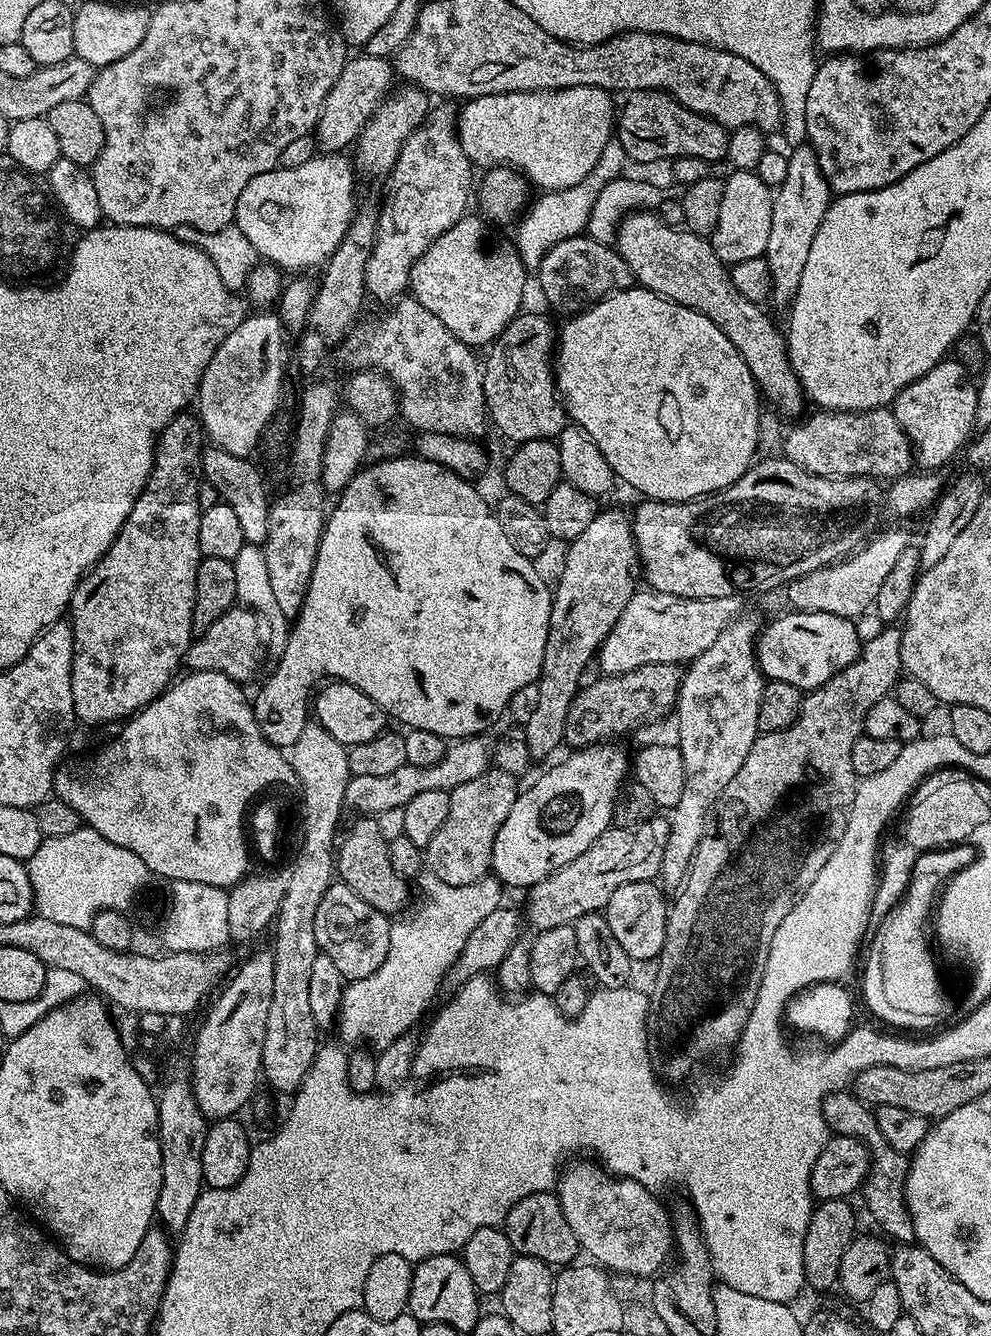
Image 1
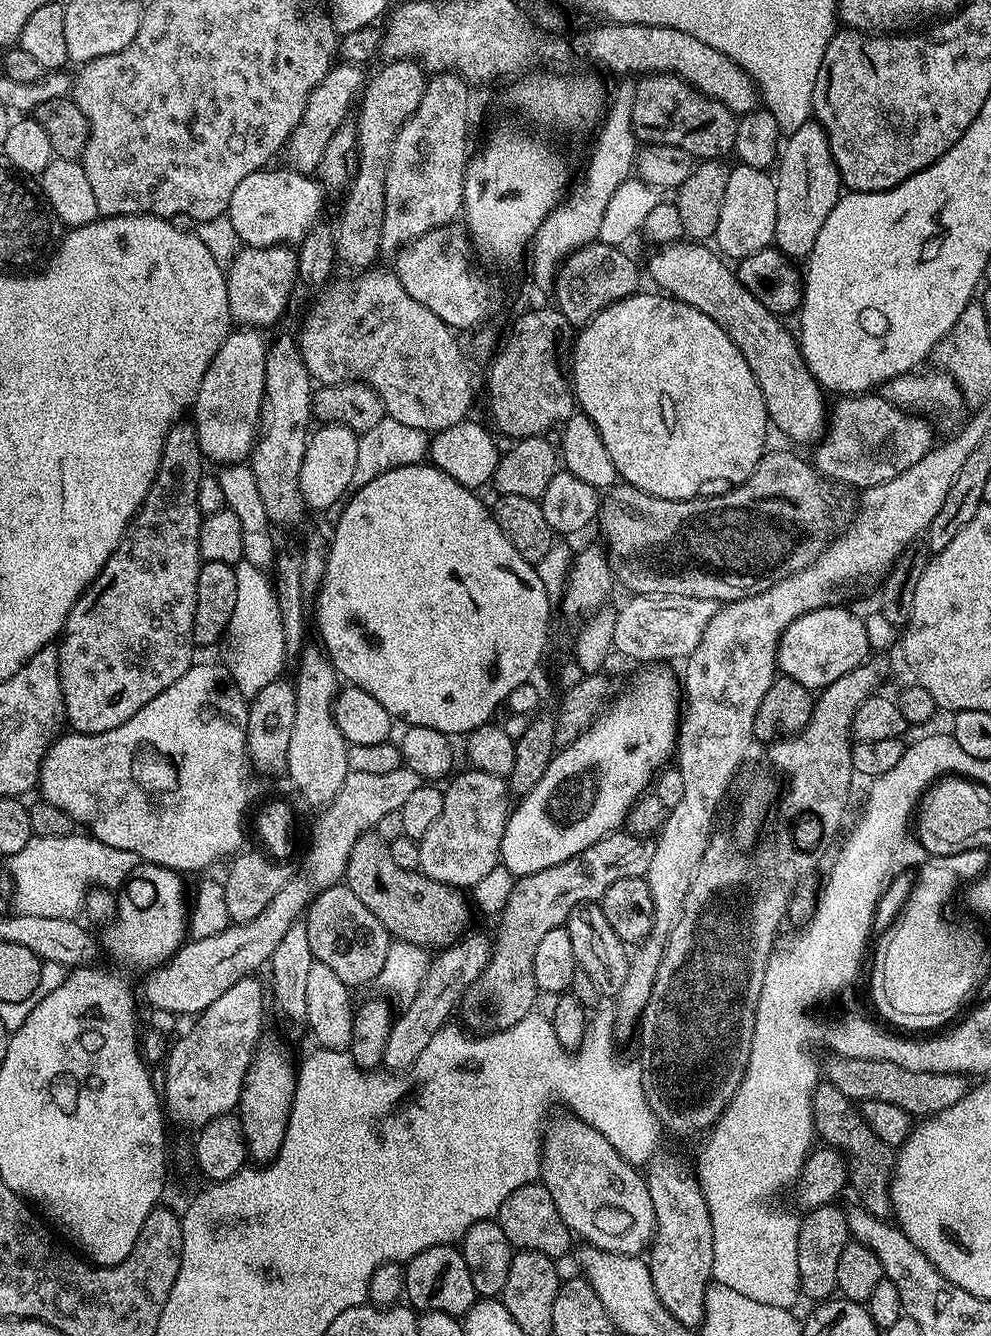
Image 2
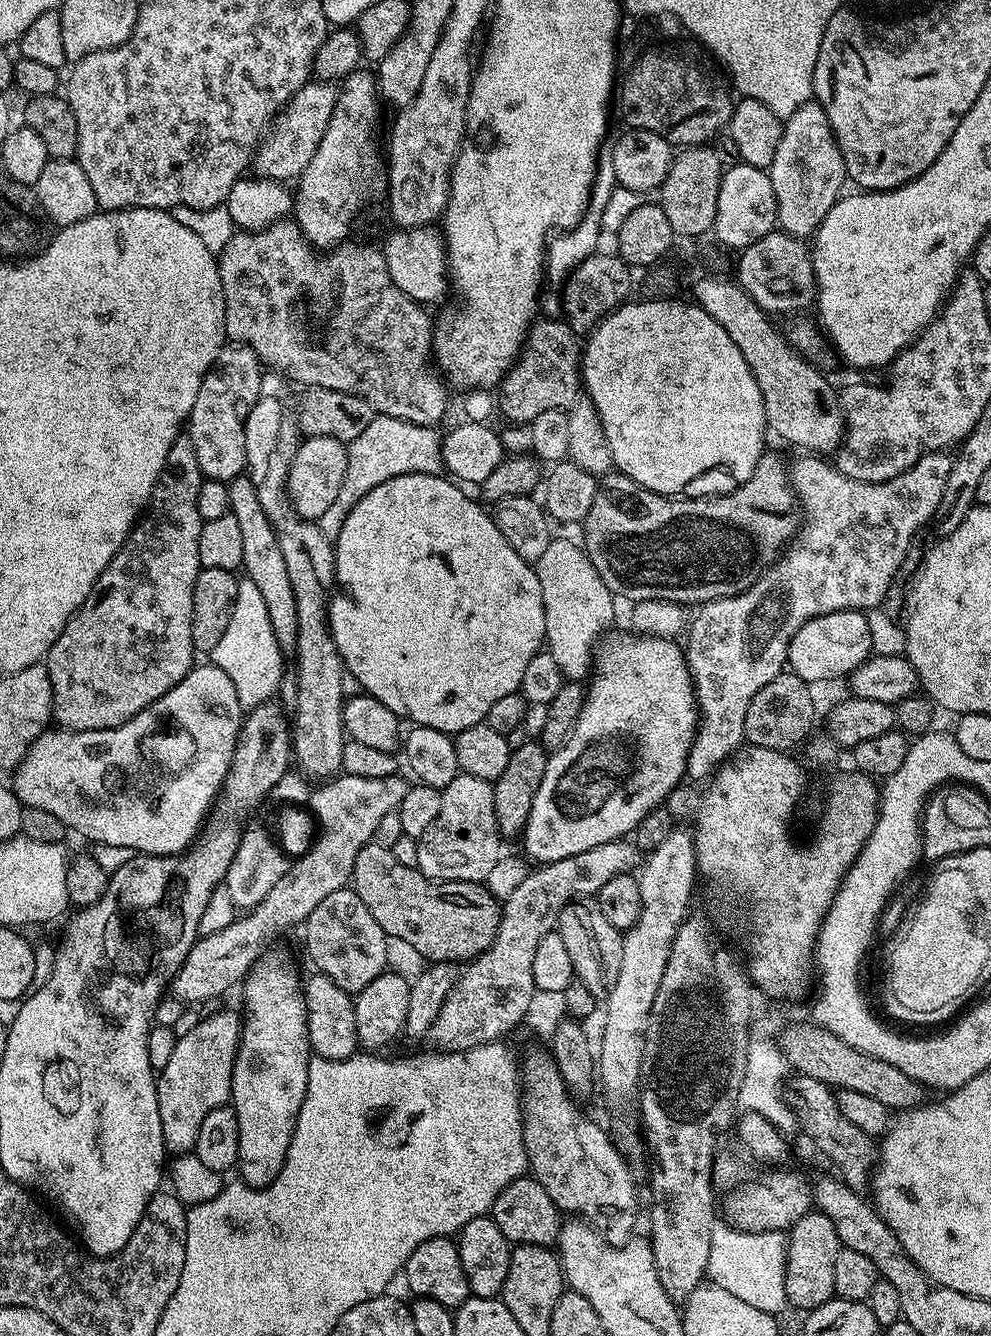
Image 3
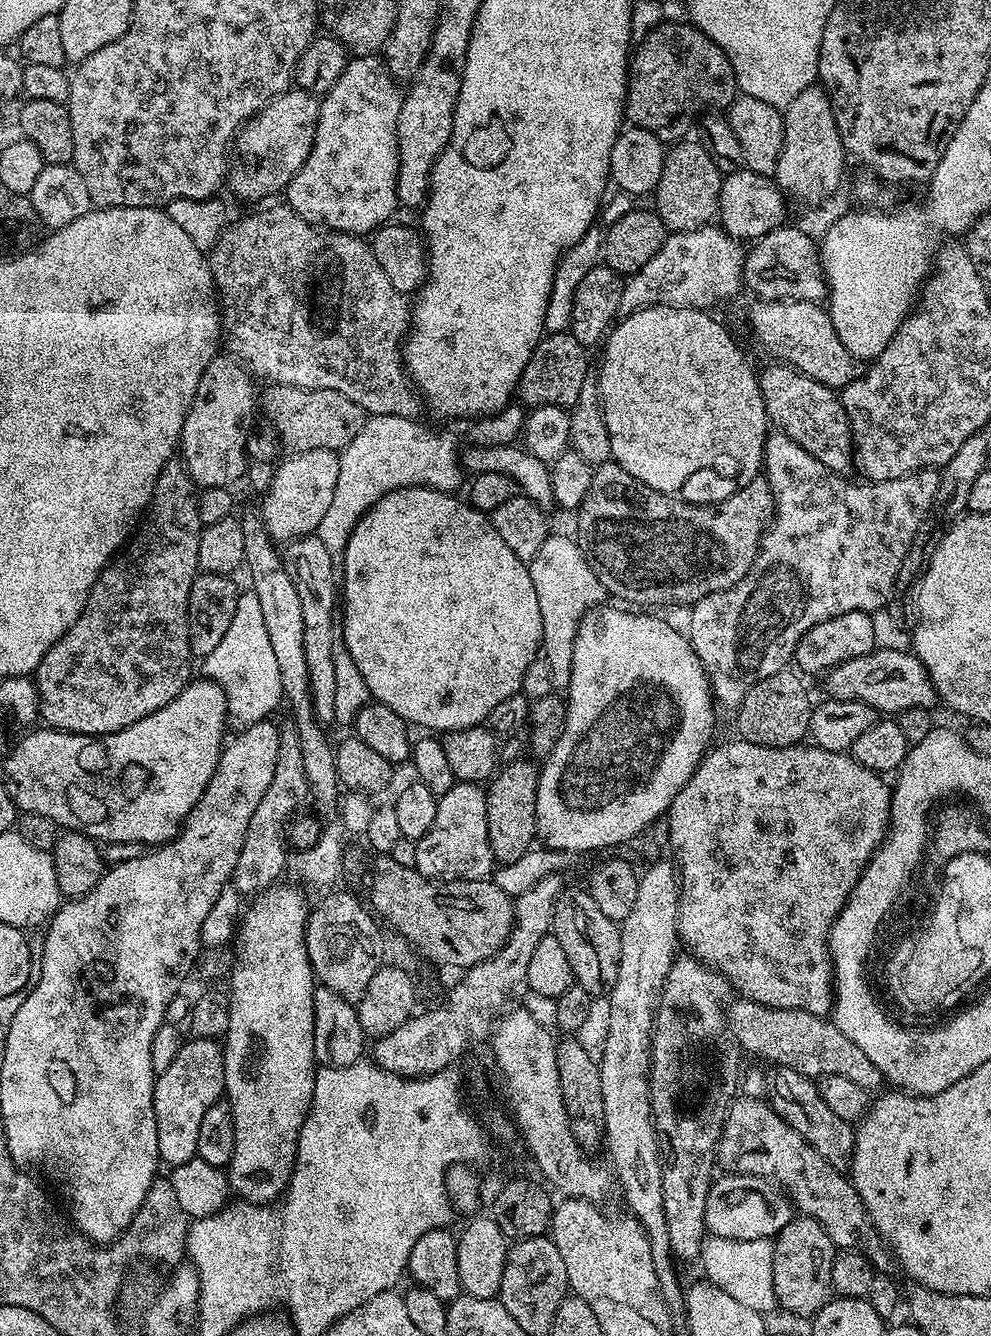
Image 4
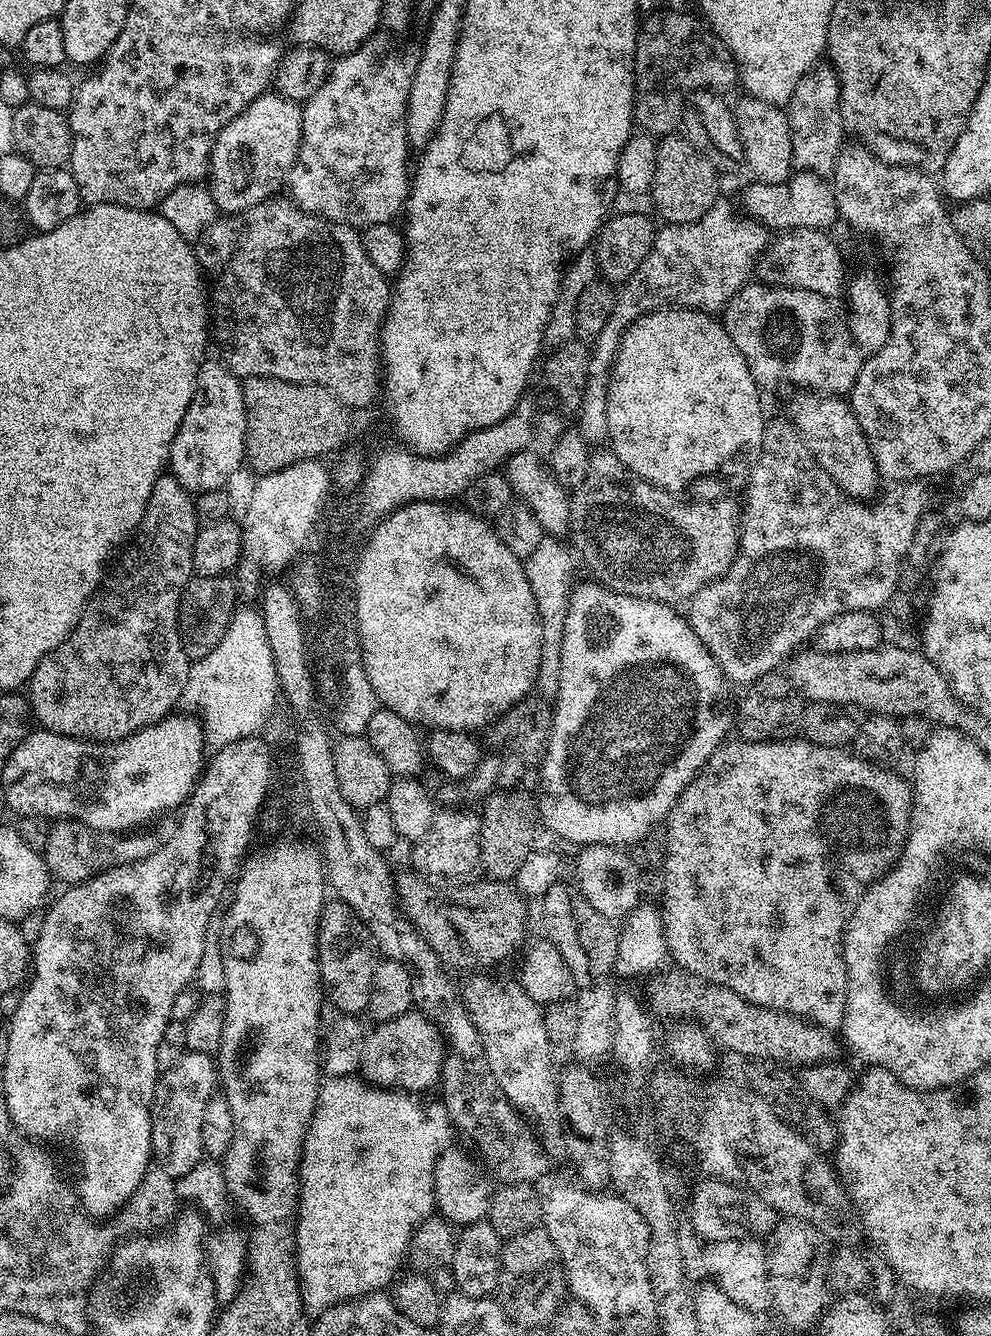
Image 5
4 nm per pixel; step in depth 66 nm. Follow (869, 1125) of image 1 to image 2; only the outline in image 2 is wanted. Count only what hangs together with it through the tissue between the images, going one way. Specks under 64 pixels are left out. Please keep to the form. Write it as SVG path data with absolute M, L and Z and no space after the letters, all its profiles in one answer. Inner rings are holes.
M821 1082L812 1095L812 1121L816 1124L816 1136L827 1147L839 1148L848 1162L850 1188L856 1191L859 1203L870 1214L881 1218L892 1216L892 1199L888 1185L892 1183L892 1170L896 1166L893 1148L870 1130L863 1111L838 1090L838 1086Z

